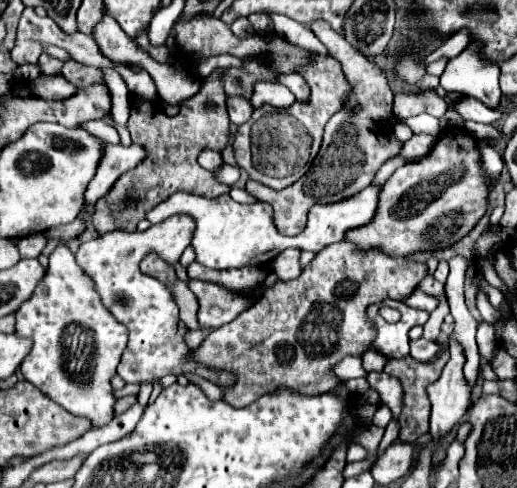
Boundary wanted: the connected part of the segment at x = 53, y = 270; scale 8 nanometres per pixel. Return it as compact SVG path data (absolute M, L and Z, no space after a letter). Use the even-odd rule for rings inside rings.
M58 246L34 294L16 312L16 334L32 338L32 352L22 362L22 374L40 392L64 406L70 414L88 418L92 428L114 418L114 390L110 380L128 342L126 328L102 306L92 280L80 270L74 254Z

